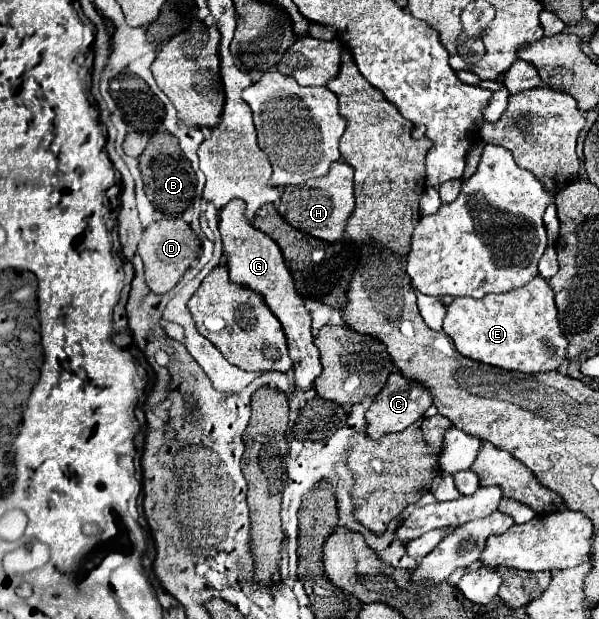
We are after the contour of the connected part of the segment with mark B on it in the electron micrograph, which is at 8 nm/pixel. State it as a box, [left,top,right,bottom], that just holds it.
[138,133,196,217]

